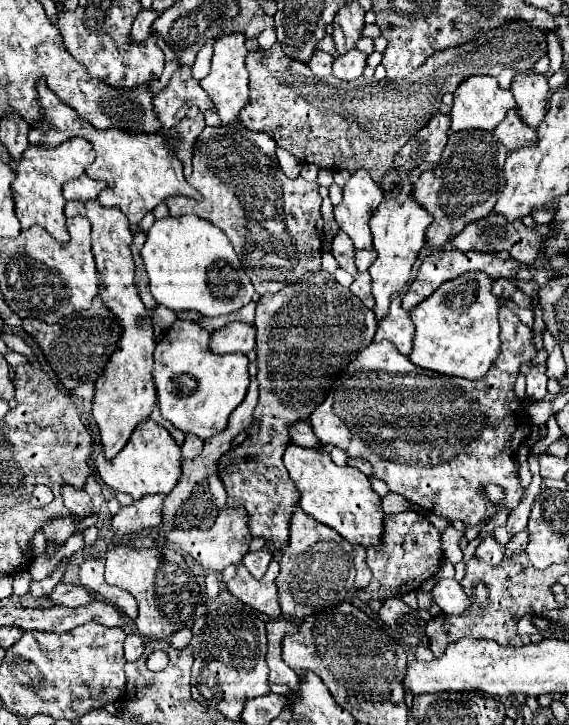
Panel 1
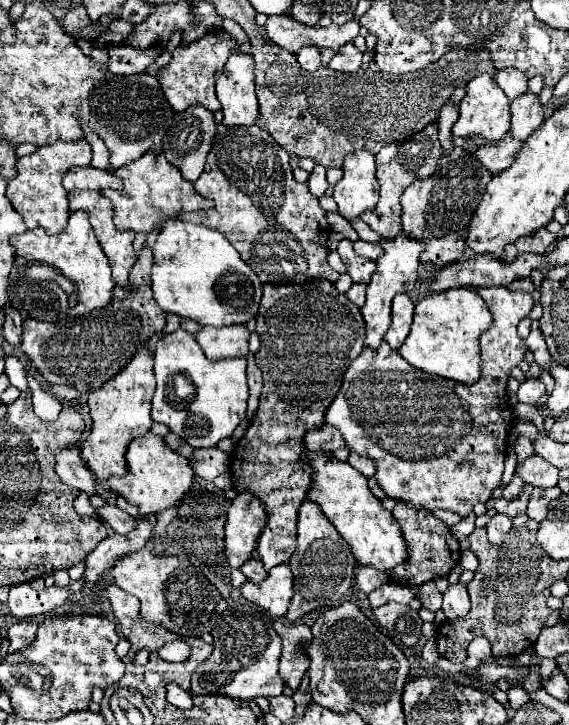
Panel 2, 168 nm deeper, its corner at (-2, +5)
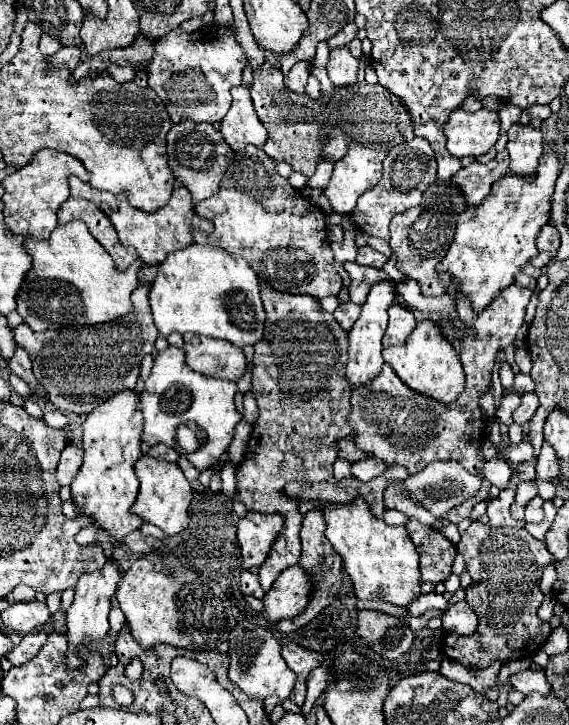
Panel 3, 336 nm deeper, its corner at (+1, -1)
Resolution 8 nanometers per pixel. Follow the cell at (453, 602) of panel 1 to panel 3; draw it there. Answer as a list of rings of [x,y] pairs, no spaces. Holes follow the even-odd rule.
[[[459,601],[449,605],[449,609],[443,613],[443,631],[447,633],[461,633],[461,635],[471,635],[477,627],[477,615],[469,607],[467,601]]]

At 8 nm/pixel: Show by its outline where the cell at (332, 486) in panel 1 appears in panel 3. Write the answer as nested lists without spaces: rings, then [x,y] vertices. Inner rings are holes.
[[[363,497],[349,503],[329,503],[323,507],[327,529],[325,535],[343,557],[357,599],[381,599],[393,605],[407,605],[419,597],[419,553],[405,527],[391,527],[377,519]]]

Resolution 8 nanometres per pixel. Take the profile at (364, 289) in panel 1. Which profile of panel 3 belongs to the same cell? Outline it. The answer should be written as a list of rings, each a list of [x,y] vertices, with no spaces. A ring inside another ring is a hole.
[[[343,301],[337,309],[335,309],[335,319],[341,323],[341,327],[343,329],[351,329],[353,327],[353,323],[357,321],[357,317],[359,317],[359,305],[357,303],[351,303],[351,301]]]

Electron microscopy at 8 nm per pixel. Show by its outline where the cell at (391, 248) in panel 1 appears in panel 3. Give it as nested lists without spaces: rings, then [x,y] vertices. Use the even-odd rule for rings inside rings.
[[[395,281],[377,283],[371,287],[369,297],[367,297],[365,305],[361,307],[361,315],[355,321],[353,329],[349,331],[349,359],[347,359],[345,373],[349,377],[351,387],[365,385],[369,379],[373,379],[381,371],[381,365],[383,365],[381,339],[387,329],[387,309],[395,303],[395,299],[397,299],[397,283]]]

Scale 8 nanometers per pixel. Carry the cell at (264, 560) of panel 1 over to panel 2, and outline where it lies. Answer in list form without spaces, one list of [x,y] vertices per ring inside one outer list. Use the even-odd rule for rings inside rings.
[[[258,559],[246,561],[246,565],[242,565],[240,571],[246,575],[246,579],[248,579],[250,583],[260,583],[260,581],[264,581],[266,575],[268,575],[268,573],[264,571],[264,567],[262,567],[262,561],[258,561]]]

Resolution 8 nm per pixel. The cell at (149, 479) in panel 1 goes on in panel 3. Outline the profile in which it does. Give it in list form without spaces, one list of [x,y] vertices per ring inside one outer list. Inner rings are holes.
[[[143,455],[139,459],[139,463],[135,465],[135,475],[139,477],[141,485],[139,485],[137,501],[131,507],[131,511],[135,511],[141,519],[157,525],[167,535],[175,535],[183,527],[187,527],[187,521],[189,521],[187,509],[189,509],[189,503],[193,499],[193,493],[191,493],[189,481],[181,473],[179,465],[167,463],[167,461],[161,461],[161,459],[151,459],[149,455]]]

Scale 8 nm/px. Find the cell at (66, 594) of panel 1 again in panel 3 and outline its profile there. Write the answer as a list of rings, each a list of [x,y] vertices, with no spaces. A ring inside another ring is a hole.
[[[29,601],[29,603],[13,603],[9,605],[9,609],[5,609],[1,613],[3,623],[11,629],[11,631],[19,631],[21,635],[45,625],[51,619],[49,607],[41,601]]]

